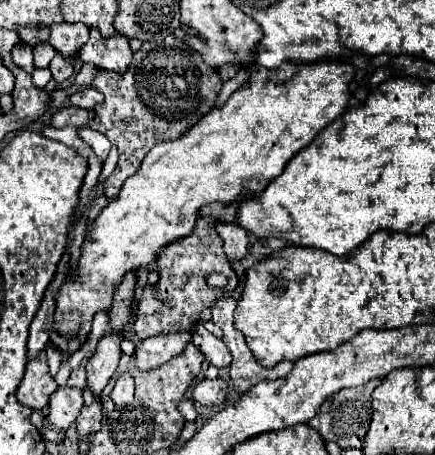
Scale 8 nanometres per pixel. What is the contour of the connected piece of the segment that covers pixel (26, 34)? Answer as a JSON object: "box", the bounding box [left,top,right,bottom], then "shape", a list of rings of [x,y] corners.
{"box":[16,27,50,46],"shape":[[[19,27],[16,30],[21,40],[25,43],[35,46],[39,43],[47,42],[50,36],[50,28],[27,28]]]}

